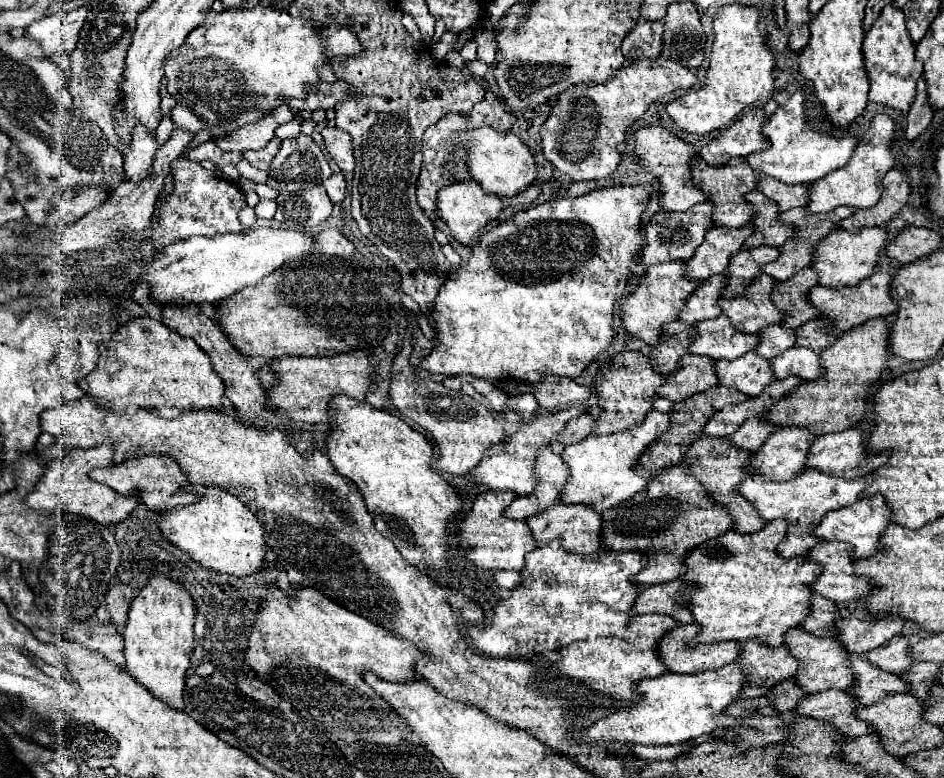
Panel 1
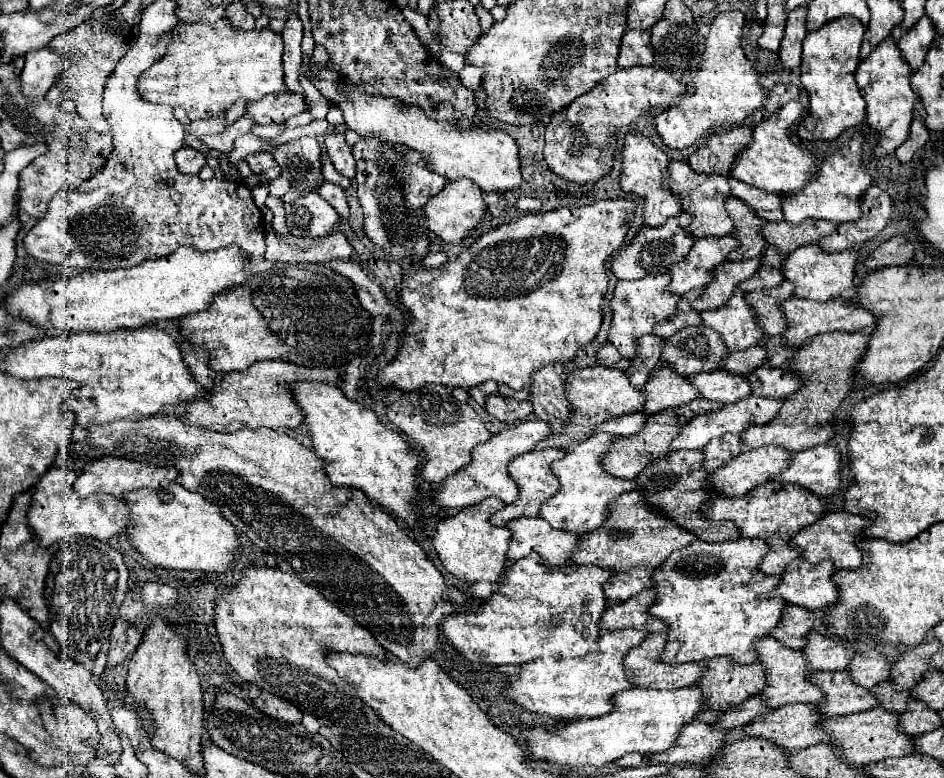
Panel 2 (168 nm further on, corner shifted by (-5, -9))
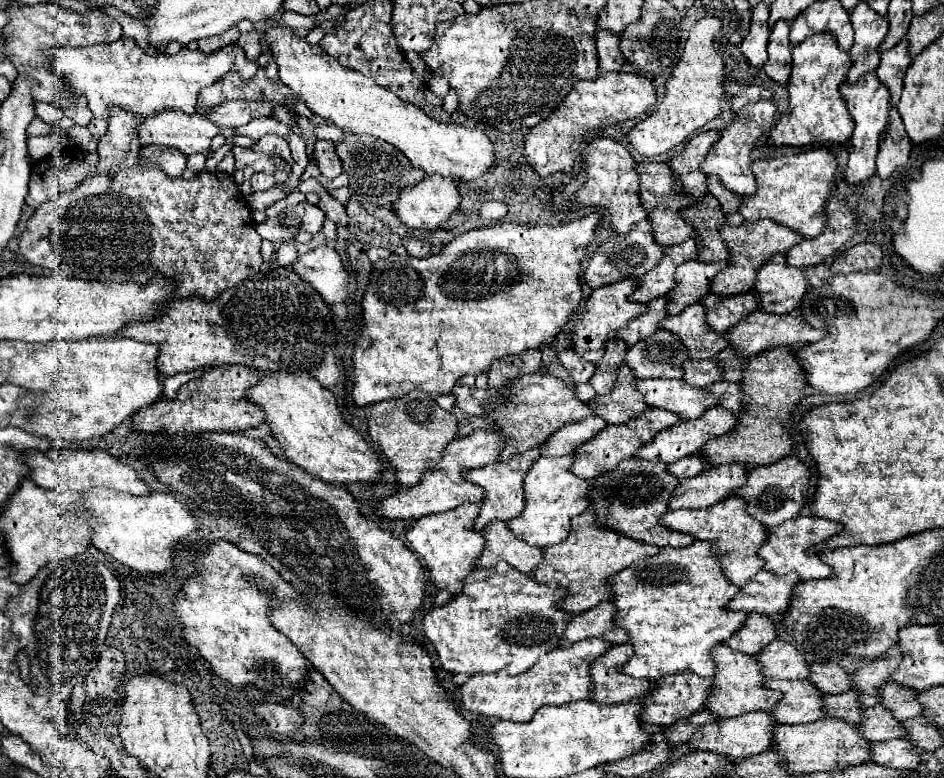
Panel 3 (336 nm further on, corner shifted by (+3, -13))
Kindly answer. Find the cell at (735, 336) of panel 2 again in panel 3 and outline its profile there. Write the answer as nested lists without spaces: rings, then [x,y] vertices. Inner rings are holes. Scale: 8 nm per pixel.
[[[695,303],[675,317],[665,317],[659,327],[677,335],[691,359],[713,359],[721,349],[727,347],[727,341],[707,327],[703,315],[703,305]]]

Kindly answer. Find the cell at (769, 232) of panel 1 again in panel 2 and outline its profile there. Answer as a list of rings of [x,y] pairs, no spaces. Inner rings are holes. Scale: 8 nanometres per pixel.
[[[729,197],[727,203],[727,213],[735,223],[733,229],[733,237],[739,239],[739,247],[735,247],[735,251],[731,251],[729,259],[731,261],[745,261],[745,259],[753,259],[753,257],[761,257],[765,253],[765,249],[769,247],[767,239],[763,237],[763,223],[765,219],[761,219],[747,203],[743,203],[737,197]]]

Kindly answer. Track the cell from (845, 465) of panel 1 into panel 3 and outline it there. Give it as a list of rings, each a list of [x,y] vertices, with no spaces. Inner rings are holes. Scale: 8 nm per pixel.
[[[787,455],[779,459],[777,463],[763,465],[763,467],[753,467],[747,471],[747,483],[739,489],[733,489],[731,495],[743,499],[747,503],[747,515],[757,519],[765,527],[779,525],[787,519],[797,517],[805,503],[805,495],[809,491],[809,467],[799,461],[795,455]]]

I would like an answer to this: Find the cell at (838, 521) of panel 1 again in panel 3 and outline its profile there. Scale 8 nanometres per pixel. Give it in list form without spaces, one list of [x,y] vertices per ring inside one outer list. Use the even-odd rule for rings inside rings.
[[[795,517],[777,527],[767,529],[767,541],[761,545],[761,549],[757,553],[765,561],[763,569],[771,571],[775,575],[787,575],[789,571],[793,571],[799,575],[801,581],[823,579],[823,577],[831,575],[831,567],[819,559],[817,545],[837,533],[839,533],[839,523],[831,523],[831,521],[819,519],[819,517]]]

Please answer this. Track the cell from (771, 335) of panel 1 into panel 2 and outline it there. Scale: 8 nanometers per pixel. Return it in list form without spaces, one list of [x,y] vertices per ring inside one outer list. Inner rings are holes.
[[[749,347],[745,351],[735,351],[727,355],[727,363],[723,363],[721,369],[727,371],[739,371],[739,375],[749,375],[757,367],[761,367],[767,361],[767,347]]]

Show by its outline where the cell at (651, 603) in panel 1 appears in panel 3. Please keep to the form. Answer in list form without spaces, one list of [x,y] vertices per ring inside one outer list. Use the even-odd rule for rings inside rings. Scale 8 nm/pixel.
[[[603,601],[591,607],[589,611],[571,615],[561,639],[575,643],[587,637],[597,637],[613,645],[623,645],[629,641],[629,635],[623,629],[619,629],[619,625],[615,625],[613,615],[615,615],[615,605],[611,601]]]

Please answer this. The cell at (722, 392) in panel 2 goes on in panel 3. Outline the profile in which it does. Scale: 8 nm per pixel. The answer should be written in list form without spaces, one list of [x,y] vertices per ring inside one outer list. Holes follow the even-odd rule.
[[[637,379],[635,387],[649,407],[671,411],[681,419],[695,419],[705,409],[715,407],[715,399],[705,389],[691,387],[681,379]]]

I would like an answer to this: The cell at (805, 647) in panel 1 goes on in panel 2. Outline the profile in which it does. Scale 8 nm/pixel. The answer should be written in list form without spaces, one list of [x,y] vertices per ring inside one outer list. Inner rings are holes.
[[[769,637],[763,639],[763,643],[759,643],[759,661],[763,661],[763,665],[767,667],[767,687],[763,689],[763,697],[765,703],[771,703],[773,709],[789,705],[789,703],[813,703],[813,705],[821,705],[825,699],[825,693],[821,691],[821,687],[817,683],[811,683],[809,675],[813,673],[807,667],[807,657],[801,651],[795,649],[787,649],[781,645],[781,641]]]

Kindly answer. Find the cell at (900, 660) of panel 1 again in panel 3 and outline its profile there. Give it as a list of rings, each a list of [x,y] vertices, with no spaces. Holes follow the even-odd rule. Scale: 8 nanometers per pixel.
[[[811,663],[809,665],[809,683],[823,695],[827,693],[843,693],[847,687],[847,671],[843,671],[837,663]]]

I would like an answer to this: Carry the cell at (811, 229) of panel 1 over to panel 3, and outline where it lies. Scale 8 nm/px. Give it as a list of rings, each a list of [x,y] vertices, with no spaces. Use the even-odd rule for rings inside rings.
[[[767,219],[763,221],[747,221],[739,227],[729,227],[723,225],[719,229],[727,249],[729,249],[729,267],[719,271],[713,279],[711,279],[711,293],[721,295],[721,297],[731,297],[731,295],[739,295],[745,293],[753,287],[753,279],[755,279],[755,271],[767,261],[767,257],[779,253],[779,251],[789,251],[795,243],[799,243],[803,237],[795,235],[795,231],[787,231],[785,227],[777,227],[777,223],[771,223]]]

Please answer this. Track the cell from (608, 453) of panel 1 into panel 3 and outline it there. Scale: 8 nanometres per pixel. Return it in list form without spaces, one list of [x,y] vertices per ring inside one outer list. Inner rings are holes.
[[[573,455],[539,457],[527,471],[523,481],[525,509],[519,517],[507,521],[507,527],[533,547],[549,547],[567,539],[567,527],[571,519],[587,509],[587,491],[591,491],[591,485],[569,471],[571,463]]]

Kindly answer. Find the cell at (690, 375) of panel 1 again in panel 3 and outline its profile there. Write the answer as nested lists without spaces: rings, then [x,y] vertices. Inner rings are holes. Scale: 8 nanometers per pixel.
[[[619,365],[617,369],[617,383],[607,395],[595,395],[589,401],[589,407],[605,419],[611,425],[627,423],[627,419],[633,419],[635,415],[649,409],[641,395],[635,391],[635,375],[631,375],[631,369],[627,365]]]

